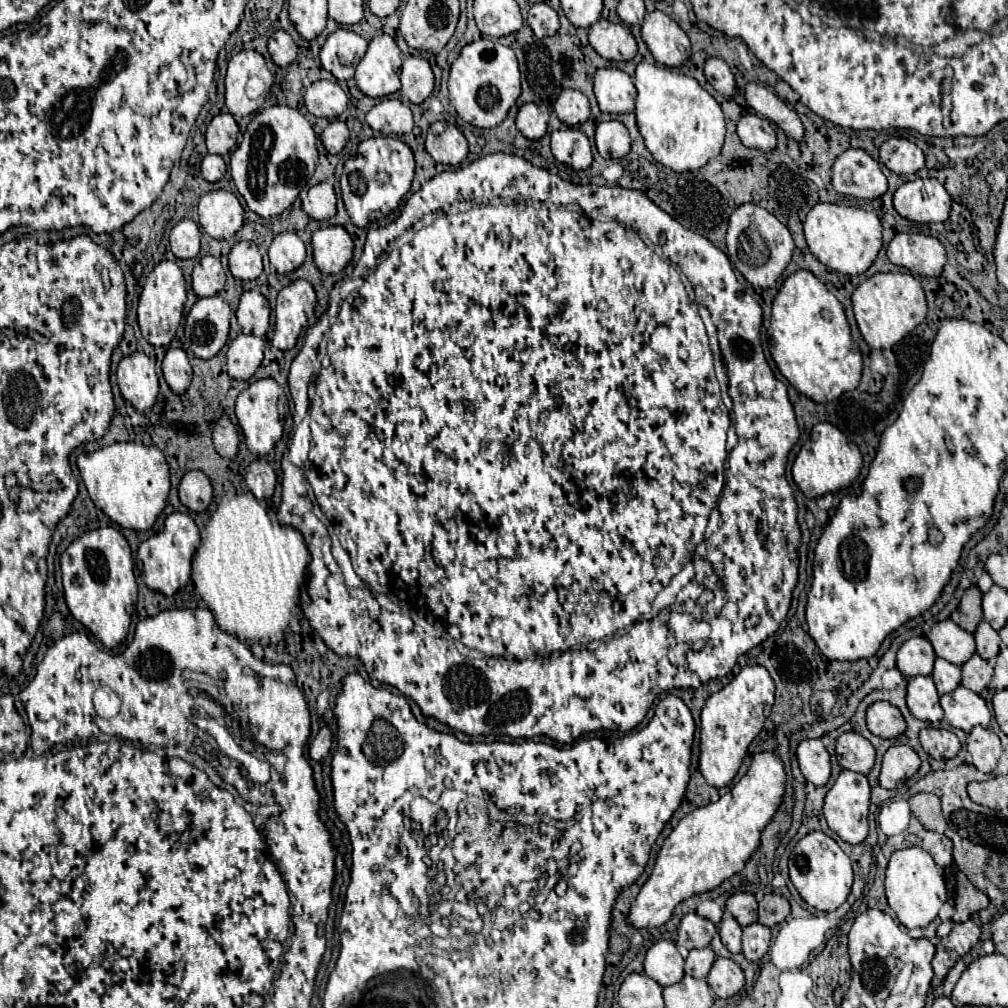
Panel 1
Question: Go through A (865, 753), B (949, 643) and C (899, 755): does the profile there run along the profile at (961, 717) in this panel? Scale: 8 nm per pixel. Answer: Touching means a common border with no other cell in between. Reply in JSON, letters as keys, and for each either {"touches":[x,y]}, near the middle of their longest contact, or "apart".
{"A":"apart","B":"apart","C":"apart"}

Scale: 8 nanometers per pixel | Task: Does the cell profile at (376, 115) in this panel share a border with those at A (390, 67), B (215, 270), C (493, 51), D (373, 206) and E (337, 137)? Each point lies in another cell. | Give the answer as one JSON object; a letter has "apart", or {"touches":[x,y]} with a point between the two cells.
{"A":{"touches":[386,95]},"B":"apart","C":"apart","D":{"touches":[383,135]},"E":"apart"}

